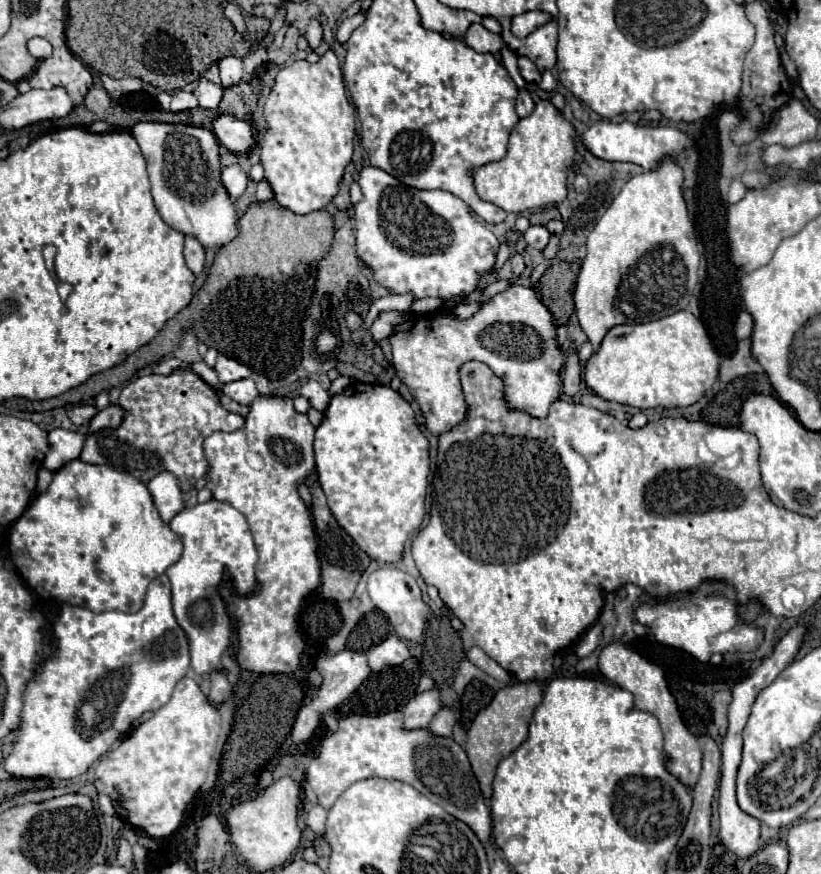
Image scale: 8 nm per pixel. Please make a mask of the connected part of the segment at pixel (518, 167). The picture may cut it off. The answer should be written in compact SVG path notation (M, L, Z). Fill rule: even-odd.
M541 100L535 106L533 114L519 120L519 124L513 128L511 138L509 138L507 156L499 162L489 162L489 164L477 168L477 172L473 172L473 184L475 184L475 190L481 200L491 202L491 204L503 208L505 212L519 214L519 212L525 212L531 208L563 202L567 196L567 184L565 184L567 170L573 164L581 164L581 158L575 152L575 128L555 110L555 106L549 100Z

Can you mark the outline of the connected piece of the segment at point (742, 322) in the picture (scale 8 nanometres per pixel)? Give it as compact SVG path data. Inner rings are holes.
M739 310L737 314L737 328L735 328L735 336L739 340L749 338L751 336L751 314L747 310ZM745 314L745 316L743 316Z

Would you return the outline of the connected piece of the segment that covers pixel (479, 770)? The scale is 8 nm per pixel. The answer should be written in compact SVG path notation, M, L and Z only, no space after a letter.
M523 682L517 686L505 686L503 690L499 690L495 694L493 702L475 716L475 720L467 732L465 752L469 756L473 774L477 776L485 798L489 798L493 792L491 782L493 782L495 768L497 768L499 760L507 758L527 738L527 724L531 722L531 712L535 712L535 708L539 706L539 700L543 700L543 696L541 696L541 688L537 682Z

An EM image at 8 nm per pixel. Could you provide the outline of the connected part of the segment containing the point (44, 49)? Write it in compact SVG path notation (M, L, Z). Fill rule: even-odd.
M31 38L31 40L27 42L27 50L29 50L29 54L35 56L37 60L43 60L43 58L51 56L51 44L49 44L47 40L43 40L43 38Z

